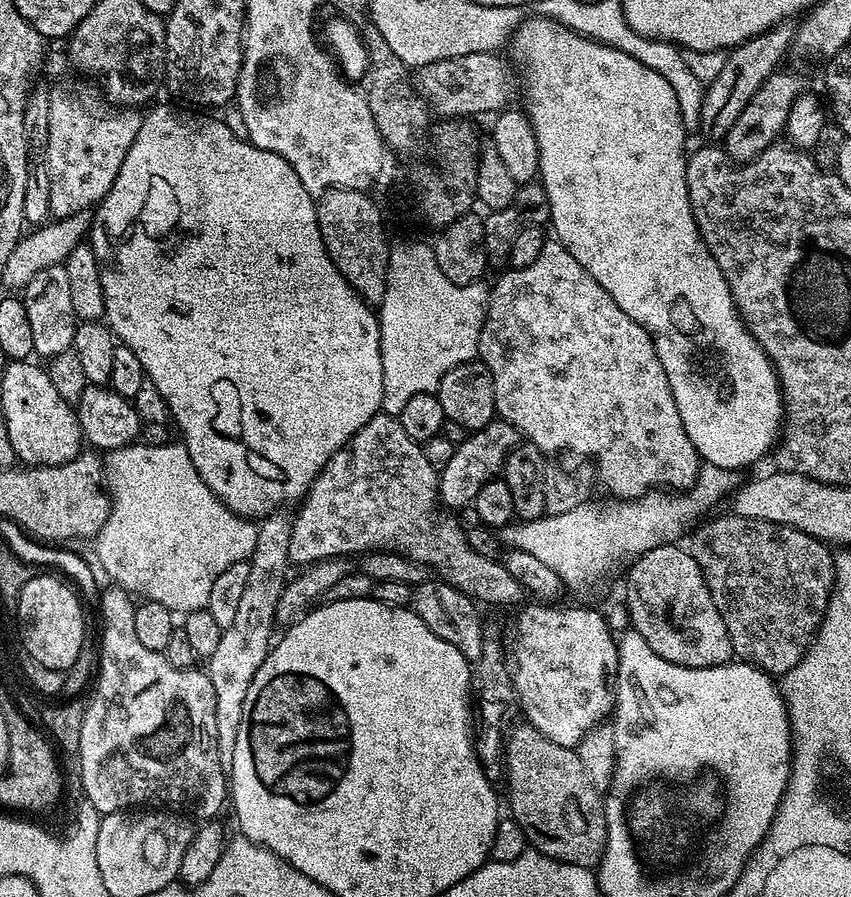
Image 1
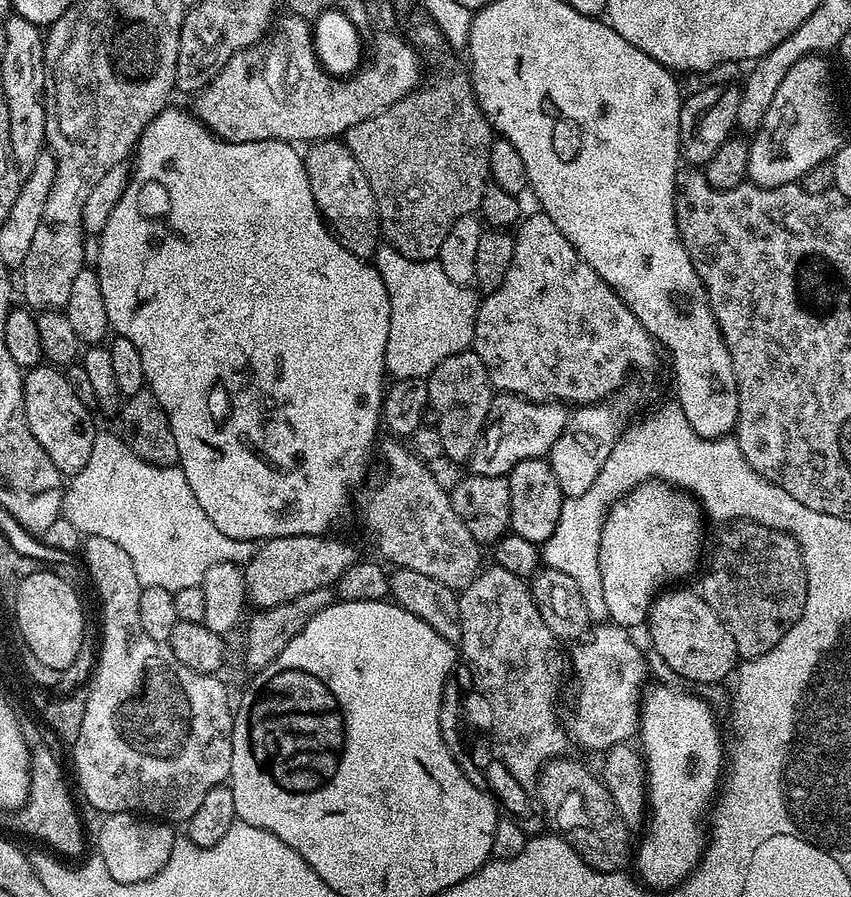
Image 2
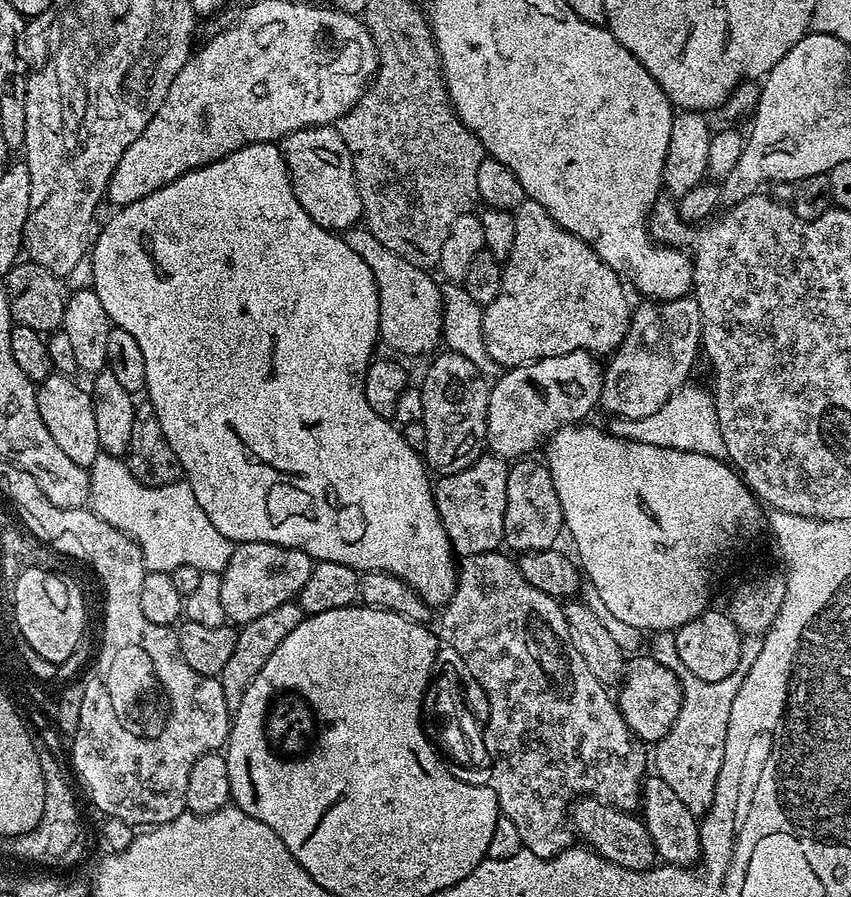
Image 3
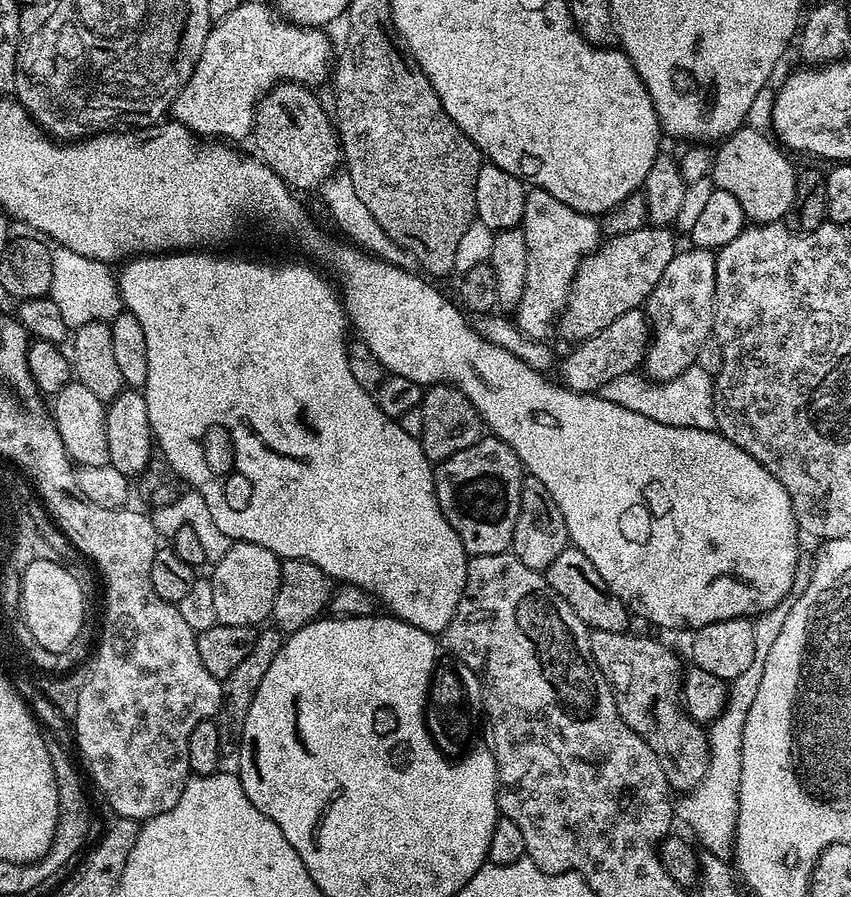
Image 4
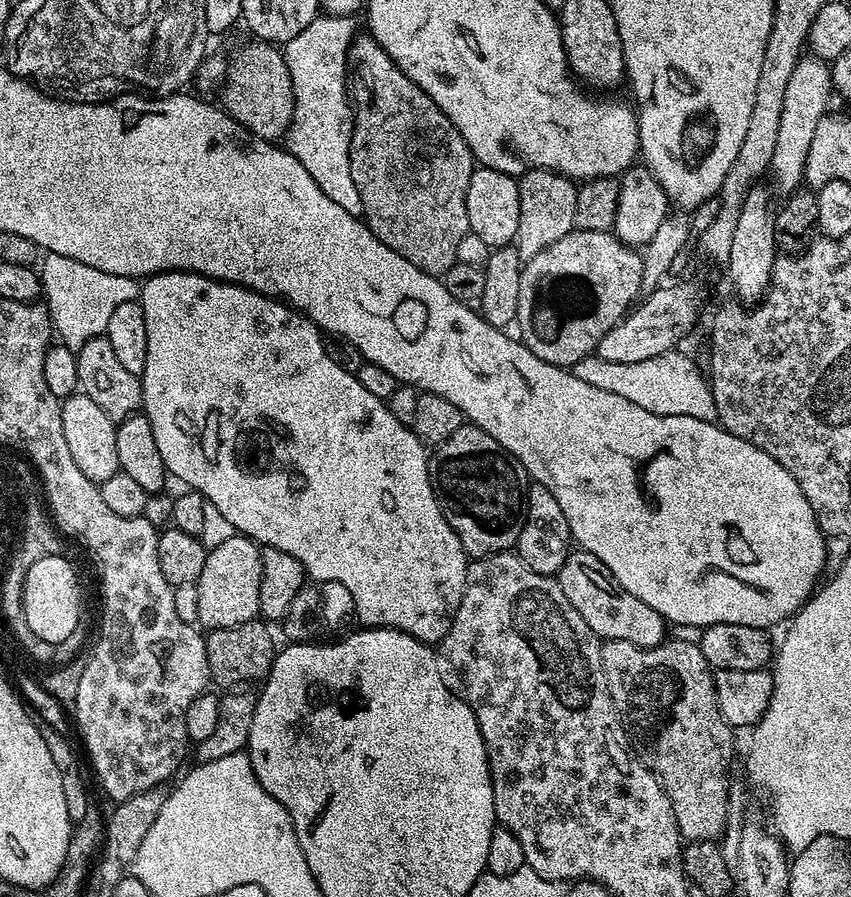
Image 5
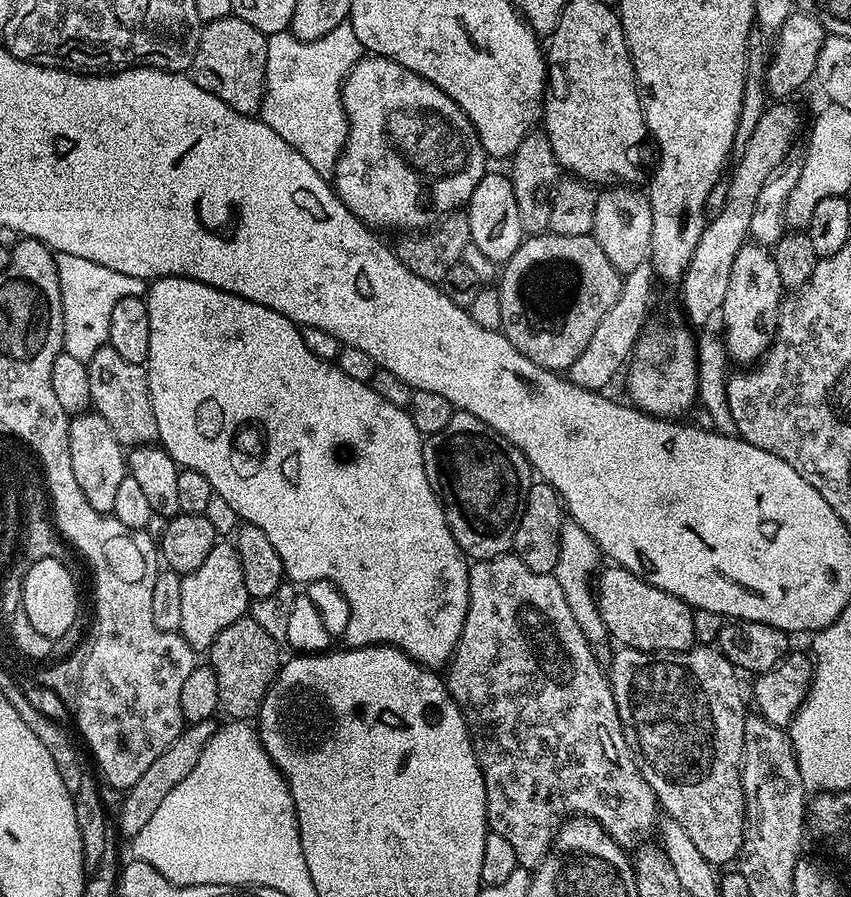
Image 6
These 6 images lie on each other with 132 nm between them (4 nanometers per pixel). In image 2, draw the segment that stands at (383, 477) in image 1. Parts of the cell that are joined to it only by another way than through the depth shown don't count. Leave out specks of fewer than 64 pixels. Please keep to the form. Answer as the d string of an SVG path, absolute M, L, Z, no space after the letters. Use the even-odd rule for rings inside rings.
M387 439L378 444L378 456L384 459L384 481L370 485L358 500L360 518L373 546L389 565L426 574L442 586L464 588L480 573L482 545L454 514L449 489L436 481L433 469L417 458L407 443Z

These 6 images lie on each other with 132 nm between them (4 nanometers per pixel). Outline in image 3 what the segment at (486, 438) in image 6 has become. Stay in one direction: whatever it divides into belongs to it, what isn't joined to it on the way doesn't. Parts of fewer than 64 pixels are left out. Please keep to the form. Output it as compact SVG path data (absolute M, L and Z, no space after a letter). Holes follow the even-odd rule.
M485 454L466 466L466 470L435 481L436 509L457 557L494 552L504 544L508 466L509 461L504 457Z

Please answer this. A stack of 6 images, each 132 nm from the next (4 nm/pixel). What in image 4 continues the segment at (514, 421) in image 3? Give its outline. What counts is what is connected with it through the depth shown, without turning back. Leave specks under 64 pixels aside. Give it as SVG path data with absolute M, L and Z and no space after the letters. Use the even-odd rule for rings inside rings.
M643 311L627 312L610 326L595 332L590 338L579 341L576 348L568 357L561 359L558 364L559 379L565 388L575 392L599 393L600 388L614 378L622 378L622 374L637 371L644 360L644 353L648 350L650 339L650 325Z

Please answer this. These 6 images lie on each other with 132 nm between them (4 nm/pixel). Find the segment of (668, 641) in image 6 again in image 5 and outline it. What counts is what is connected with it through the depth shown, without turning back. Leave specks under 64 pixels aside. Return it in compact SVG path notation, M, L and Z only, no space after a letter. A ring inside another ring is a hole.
M583 550L569 551L566 562L562 562L558 573L560 589L566 594L566 602L582 614L582 622L601 641L621 640L630 642L639 648L653 648L664 643L666 639L666 621L642 598L634 598L625 588L620 587L605 571L604 563Z

